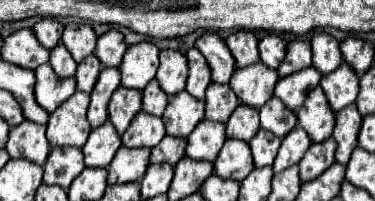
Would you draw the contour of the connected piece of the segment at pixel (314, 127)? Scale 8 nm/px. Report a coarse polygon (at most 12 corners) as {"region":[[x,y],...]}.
{"region":[[320,87],[296,113],[314,143],[328,139],[336,123]]}

